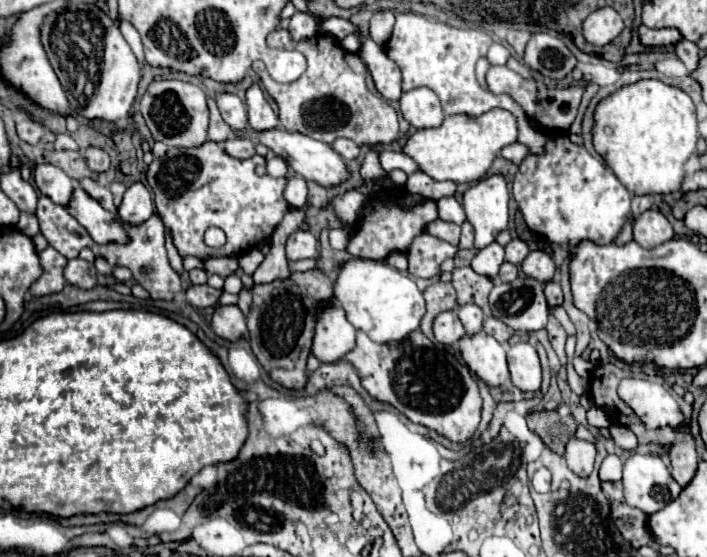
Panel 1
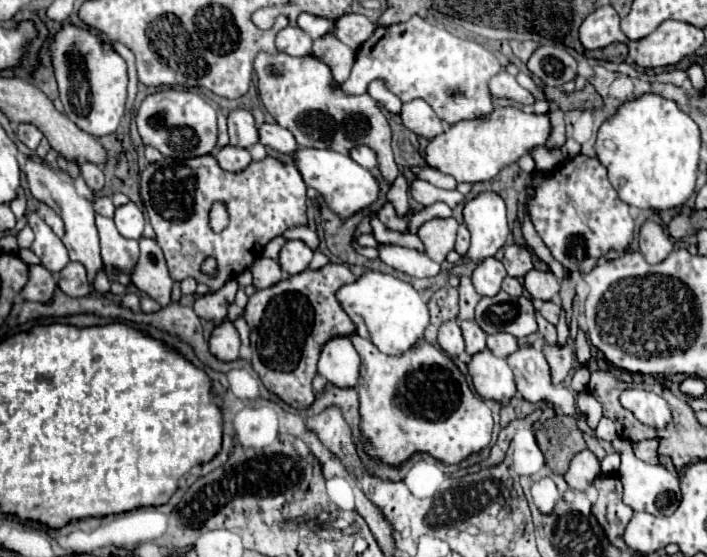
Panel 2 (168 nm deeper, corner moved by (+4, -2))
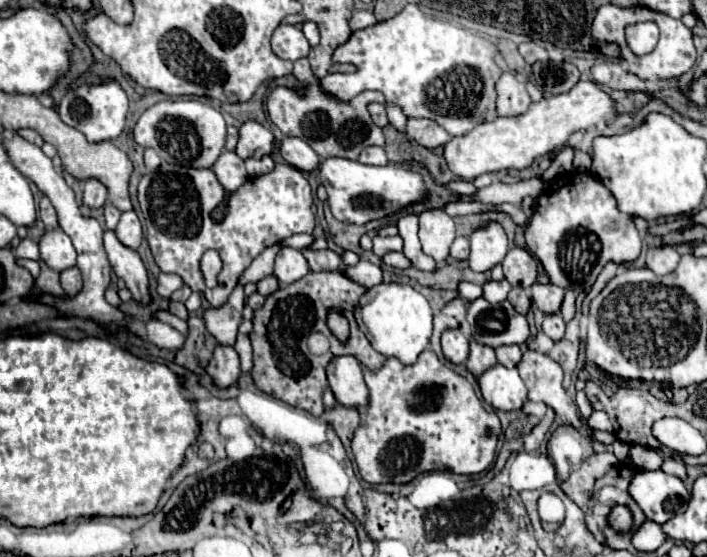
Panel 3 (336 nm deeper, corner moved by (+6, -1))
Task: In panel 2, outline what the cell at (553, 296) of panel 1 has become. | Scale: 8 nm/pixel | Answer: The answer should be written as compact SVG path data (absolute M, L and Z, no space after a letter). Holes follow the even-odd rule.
M547 300L547 302L541 302L541 304L537 304L537 306L539 306L539 312L541 312L551 324L557 324L559 314L561 314L561 308L559 308L559 304L557 304L555 300Z

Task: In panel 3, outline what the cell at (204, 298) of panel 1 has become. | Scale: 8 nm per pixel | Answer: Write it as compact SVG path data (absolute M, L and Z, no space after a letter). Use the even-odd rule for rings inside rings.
M237 285L237 289L231 293L227 305L221 309L207 309L203 319L207 325L207 331L215 337L219 345L235 345L239 325L243 321L243 305L245 305L245 295L243 287Z

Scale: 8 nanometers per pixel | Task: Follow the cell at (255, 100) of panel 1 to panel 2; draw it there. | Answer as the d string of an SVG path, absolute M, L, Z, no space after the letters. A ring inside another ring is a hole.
M263 122L257 132L259 132L259 142L265 146L271 146L283 154L293 154L297 150L293 134L275 122L271 122L271 124Z

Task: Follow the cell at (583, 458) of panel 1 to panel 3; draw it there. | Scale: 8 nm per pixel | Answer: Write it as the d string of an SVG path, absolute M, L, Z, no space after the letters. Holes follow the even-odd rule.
M595 453L593 457L589 457L589 461L583 461L581 467L575 469L567 481L561 483L563 493L579 507L585 507L591 499L595 481L603 477L613 467L613 463L619 463L613 453Z

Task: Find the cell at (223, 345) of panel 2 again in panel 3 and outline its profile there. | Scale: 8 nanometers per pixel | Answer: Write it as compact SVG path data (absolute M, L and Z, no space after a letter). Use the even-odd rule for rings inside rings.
M217 345L213 351L213 357L205 369L209 373L209 377L213 379L213 383L221 389L235 385L235 381L241 375L239 369L239 355L233 347L225 347L225 345Z

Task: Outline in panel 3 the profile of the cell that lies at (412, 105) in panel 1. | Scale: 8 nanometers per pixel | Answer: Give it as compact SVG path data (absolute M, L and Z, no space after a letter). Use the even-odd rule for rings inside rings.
M409 119L407 135L427 149L443 147L451 139L451 135L445 133L445 129L441 129L435 121L429 121L429 119Z

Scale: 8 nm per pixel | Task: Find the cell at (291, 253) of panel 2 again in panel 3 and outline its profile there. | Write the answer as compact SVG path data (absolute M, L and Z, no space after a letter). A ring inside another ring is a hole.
M283 247L275 259L275 277L279 279L279 283L285 283L285 285L295 283L301 277L305 277L307 273L309 273L309 265L307 265L305 257L301 255L301 251Z

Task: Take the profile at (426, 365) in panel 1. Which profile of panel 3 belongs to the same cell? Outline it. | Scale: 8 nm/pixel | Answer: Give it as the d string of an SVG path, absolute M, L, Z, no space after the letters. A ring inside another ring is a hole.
M425 349L415 365L401 365L395 357L391 357L377 373L369 373L369 369L363 369L363 373L371 401L367 407L365 425L357 429L351 445L363 481L405 485L427 471L477 475L493 465L497 439L501 435L497 413L489 413L475 395L471 383L445 367L431 349Z

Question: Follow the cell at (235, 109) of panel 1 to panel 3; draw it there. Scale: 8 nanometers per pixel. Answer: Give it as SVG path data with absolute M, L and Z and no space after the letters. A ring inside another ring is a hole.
M247 121L241 125L239 145L235 151L241 159L249 159L249 157L261 159L265 155L271 155L273 149L275 149L275 137L267 127L255 121Z

